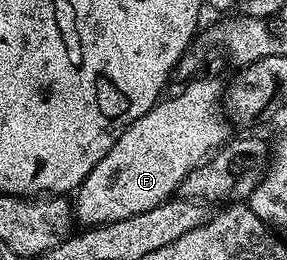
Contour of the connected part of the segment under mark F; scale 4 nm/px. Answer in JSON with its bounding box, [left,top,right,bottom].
[72,76,232,226]

